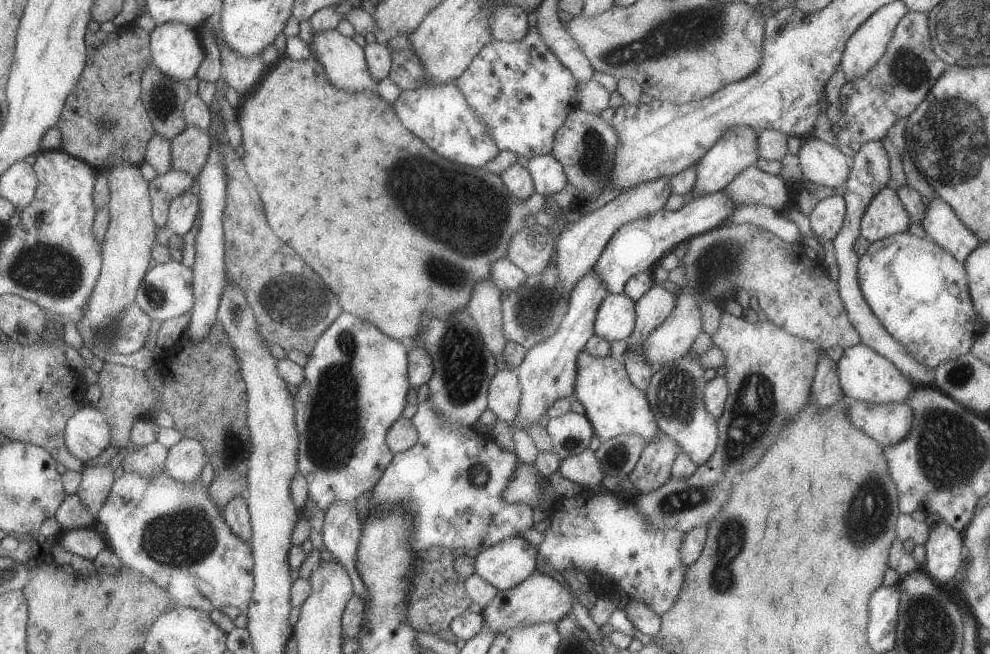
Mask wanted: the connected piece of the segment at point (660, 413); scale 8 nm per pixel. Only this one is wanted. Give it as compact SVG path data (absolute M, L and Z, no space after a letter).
M690 349L685 356L673 362L675 367L657 367L651 375L649 386L644 391L651 412L655 417L655 424L659 430L673 438L691 462L697 467L709 460L715 452L717 442L717 419L707 414L703 404L703 390L708 381L703 377L705 368L697 362L699 354Z

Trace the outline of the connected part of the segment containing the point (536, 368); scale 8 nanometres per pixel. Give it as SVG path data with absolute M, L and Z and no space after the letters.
M591 268L573 284L569 296L569 310L558 319L555 334L526 350L522 363L514 368L520 388L518 410L511 425L515 430L525 430L527 424L535 424L543 415L547 415L547 408L555 400L573 395L577 374L575 358L584 350L585 342L594 333L595 315L601 301L607 296L607 290Z

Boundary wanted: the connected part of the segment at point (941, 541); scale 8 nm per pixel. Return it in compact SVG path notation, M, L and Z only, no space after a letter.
M945 522L931 526L927 540L923 542L925 554L923 570L940 588L951 586L951 580L963 562L963 537Z

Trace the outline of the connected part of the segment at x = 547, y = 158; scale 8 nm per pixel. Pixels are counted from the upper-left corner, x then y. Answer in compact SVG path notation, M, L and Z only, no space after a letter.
M552 153L530 158L526 169L532 178L534 192L541 196L555 194L567 184L562 166L553 158Z

